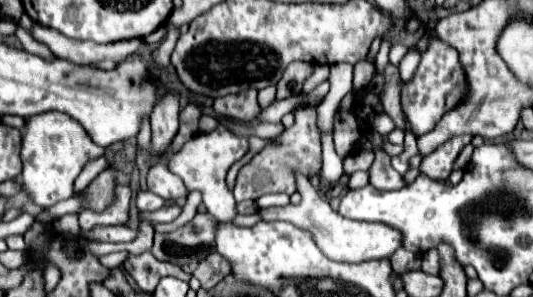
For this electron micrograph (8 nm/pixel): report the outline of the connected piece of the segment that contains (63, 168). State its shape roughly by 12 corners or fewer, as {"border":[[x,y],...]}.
{"border":[[62,112],[22,130],[22,184],[42,208],[102,156]]}

